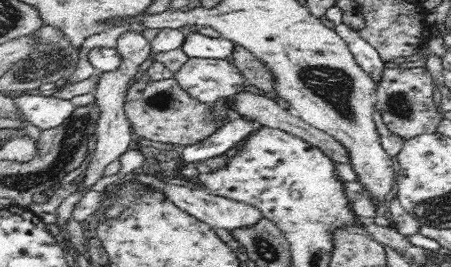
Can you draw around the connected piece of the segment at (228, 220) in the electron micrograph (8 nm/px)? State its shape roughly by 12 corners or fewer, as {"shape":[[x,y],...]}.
{"shape":[[133,179],[212,228],[254,225],[261,211],[244,202],[164,183]]}

